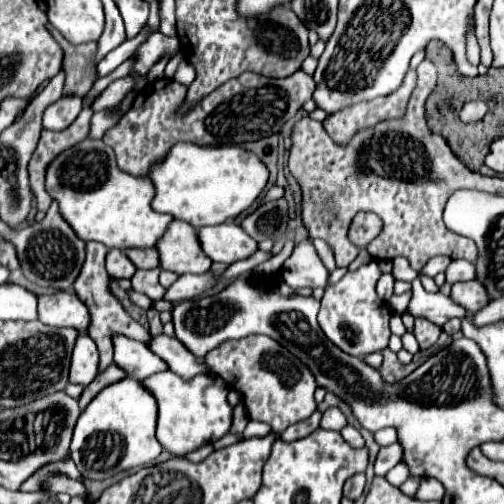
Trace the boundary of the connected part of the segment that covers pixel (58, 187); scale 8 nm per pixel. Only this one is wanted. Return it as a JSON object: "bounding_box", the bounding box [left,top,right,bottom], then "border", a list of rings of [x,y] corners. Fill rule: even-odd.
{"bounding_box":[46,138,174,248],"border":[[[86,138],[78,146],[60,152],[46,168],[46,192],[58,202],[60,216],[72,226],[80,240],[102,242],[106,248],[154,248],[168,224],[174,220],[170,214],[158,214],[150,208],[150,200],[154,198],[154,186],[150,178],[136,178],[122,172],[116,164],[114,150],[102,140]]]}

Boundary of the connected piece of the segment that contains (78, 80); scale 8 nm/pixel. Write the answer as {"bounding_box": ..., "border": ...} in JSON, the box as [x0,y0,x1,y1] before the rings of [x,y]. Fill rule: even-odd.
{"bounding_box":[48,24,96,96],"border":[[[48,24],[50,34],[56,38],[56,42],[64,50],[62,60],[62,72],[66,72],[66,84],[64,84],[64,96],[86,96],[96,80],[96,66],[92,72],[92,58],[96,54],[96,42],[88,42],[82,46],[72,46],[64,40],[64,36]]]}

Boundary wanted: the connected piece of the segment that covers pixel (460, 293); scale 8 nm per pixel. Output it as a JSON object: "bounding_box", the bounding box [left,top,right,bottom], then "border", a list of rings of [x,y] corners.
{"bounding_box":[452,280,490,314],"border":[[[472,280],[472,282],[456,282],[452,286],[452,300],[460,306],[464,306],[470,314],[482,310],[486,304],[490,304],[490,298],[486,296],[486,288],[478,282],[478,280]]]}

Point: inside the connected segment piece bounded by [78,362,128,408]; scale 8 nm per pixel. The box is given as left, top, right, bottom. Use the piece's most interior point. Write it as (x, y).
(112, 374)

